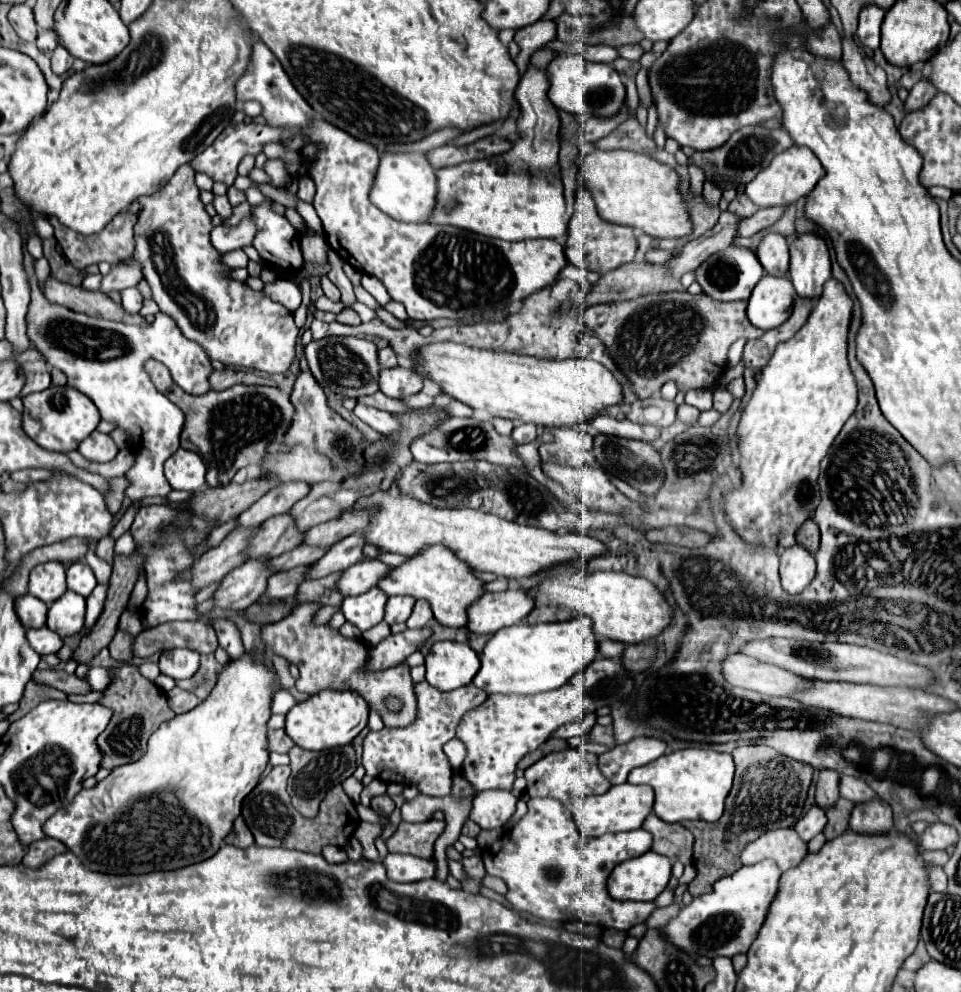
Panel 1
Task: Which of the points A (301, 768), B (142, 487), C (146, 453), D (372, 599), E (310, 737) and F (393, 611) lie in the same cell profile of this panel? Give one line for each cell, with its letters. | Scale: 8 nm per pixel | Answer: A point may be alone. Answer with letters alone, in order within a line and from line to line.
A
B C
D
E
F

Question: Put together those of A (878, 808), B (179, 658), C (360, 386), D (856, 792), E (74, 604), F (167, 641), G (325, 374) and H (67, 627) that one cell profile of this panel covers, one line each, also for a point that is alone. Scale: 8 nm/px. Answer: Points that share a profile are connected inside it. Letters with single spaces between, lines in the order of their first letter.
A
B
C G
D
E H
F

